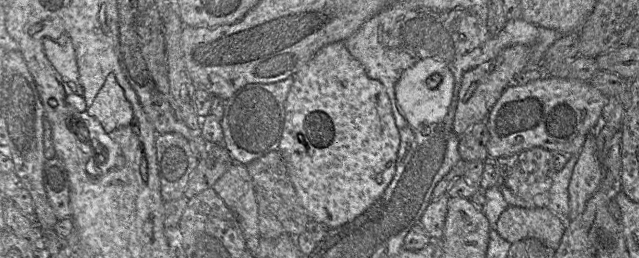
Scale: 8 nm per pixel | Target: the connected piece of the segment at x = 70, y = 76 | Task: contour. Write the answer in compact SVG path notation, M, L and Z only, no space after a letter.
M66 34L58 39L44 38L44 53L54 69L59 73L69 88L83 96L83 89L79 83L78 65L74 46Z

